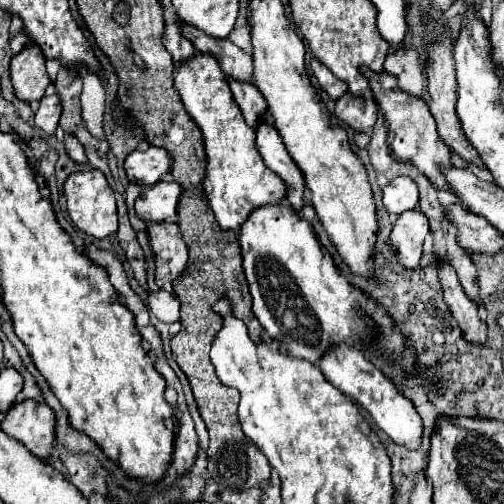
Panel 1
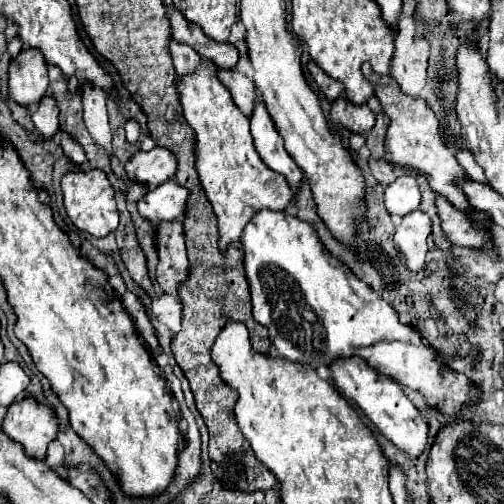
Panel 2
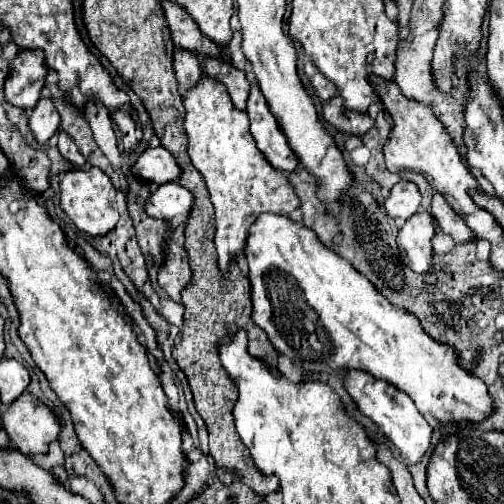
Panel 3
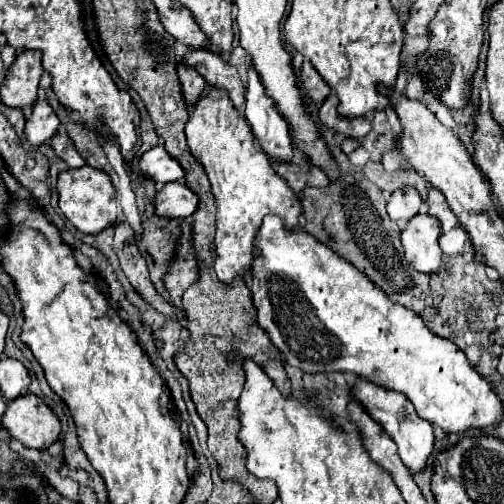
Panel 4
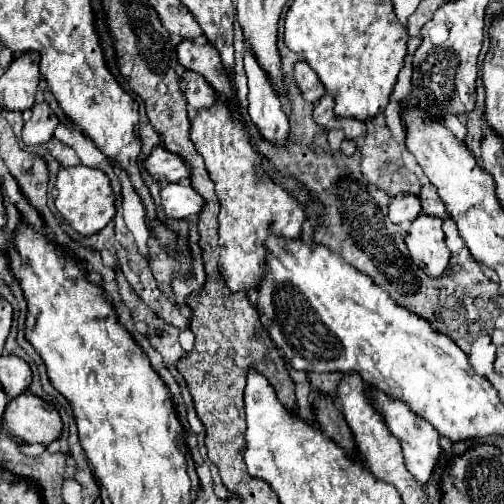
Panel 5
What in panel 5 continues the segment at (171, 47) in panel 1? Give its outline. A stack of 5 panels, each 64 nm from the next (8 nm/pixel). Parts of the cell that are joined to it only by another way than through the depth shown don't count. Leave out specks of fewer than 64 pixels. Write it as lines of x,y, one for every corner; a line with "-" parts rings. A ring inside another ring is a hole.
188,72
186,74
188,80
188,90
186,90
186,100
188,106
194,110
202,110
202,108
210,108
216,102
216,90
196,72

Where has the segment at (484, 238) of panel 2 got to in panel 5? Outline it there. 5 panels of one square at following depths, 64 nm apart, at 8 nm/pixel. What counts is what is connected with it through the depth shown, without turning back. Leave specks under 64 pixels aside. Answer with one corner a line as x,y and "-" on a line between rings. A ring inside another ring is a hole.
424,184
420,190
420,202
422,202
422,212
428,216
438,216
438,218
446,218
448,212
444,208
444,204
440,202
440,196
436,192
436,188
432,188
432,184

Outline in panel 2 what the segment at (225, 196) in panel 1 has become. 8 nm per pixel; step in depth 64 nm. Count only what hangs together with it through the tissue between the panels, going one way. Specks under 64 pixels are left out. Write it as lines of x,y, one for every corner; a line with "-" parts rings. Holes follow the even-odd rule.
204,62
194,74
178,80
180,102
184,118
196,136
196,168
202,188
218,218
218,248
226,252
232,242
238,242
244,226
260,210
286,210
294,200
282,174
272,172
258,156
252,136
250,120
236,108
228,88
216,78
216,64

